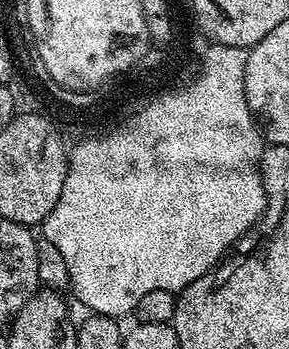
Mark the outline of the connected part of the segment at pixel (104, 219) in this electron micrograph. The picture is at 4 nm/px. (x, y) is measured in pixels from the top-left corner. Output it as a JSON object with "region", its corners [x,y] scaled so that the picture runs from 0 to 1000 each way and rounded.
{"region":[[[740,138],[737,149],[727,149],[723,181],[709,189],[709,212],[696,218],[696,232],[678,249],[654,252],[651,264],[626,272],[571,275],[571,284],[547,287],[484,344],[457,352],[429,375],[405,375],[398,390],[349,410],[294,413],[280,433],[266,433],[225,559],[215,562],[197,605],[156,628],[149,682],[176,693],[176,705],[190,705],[204,728],[218,728],[218,751],[232,751],[239,825],[266,845],[273,868],[308,880],[311,897],[422,911],[419,905],[439,903],[443,894],[446,903],[471,897],[484,860],[522,842],[522,831],[630,840],[661,808],[702,797],[702,785],[734,779],[820,691],[913,619],[917,547],[903,507],[903,438],[917,433],[924,413],[889,347],[875,338],[875,318],[855,304],[848,203],[858,163],[862,152],[851,143]]]}

